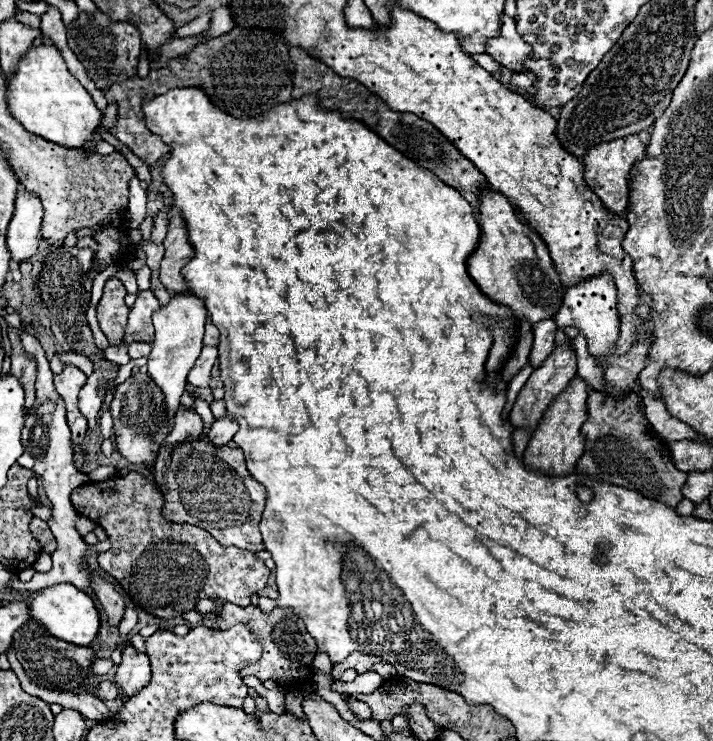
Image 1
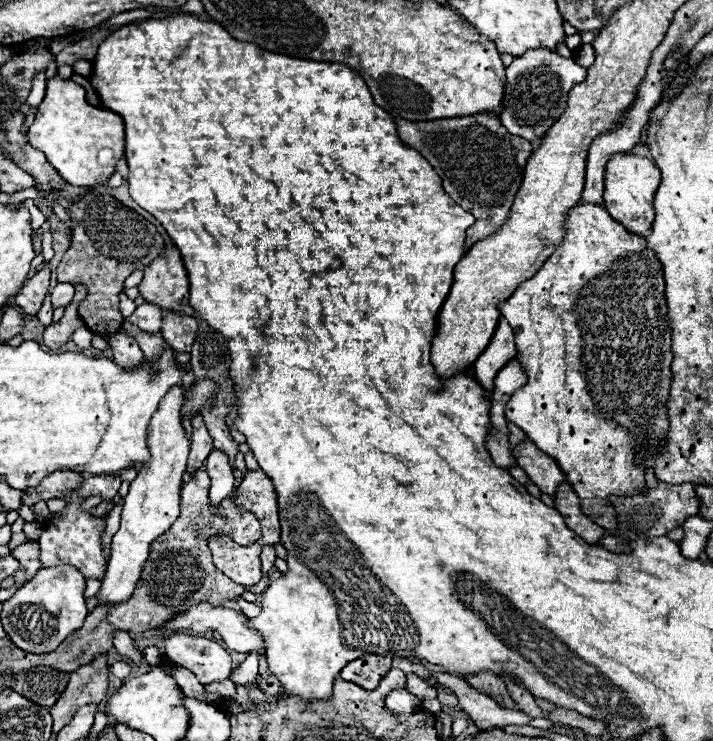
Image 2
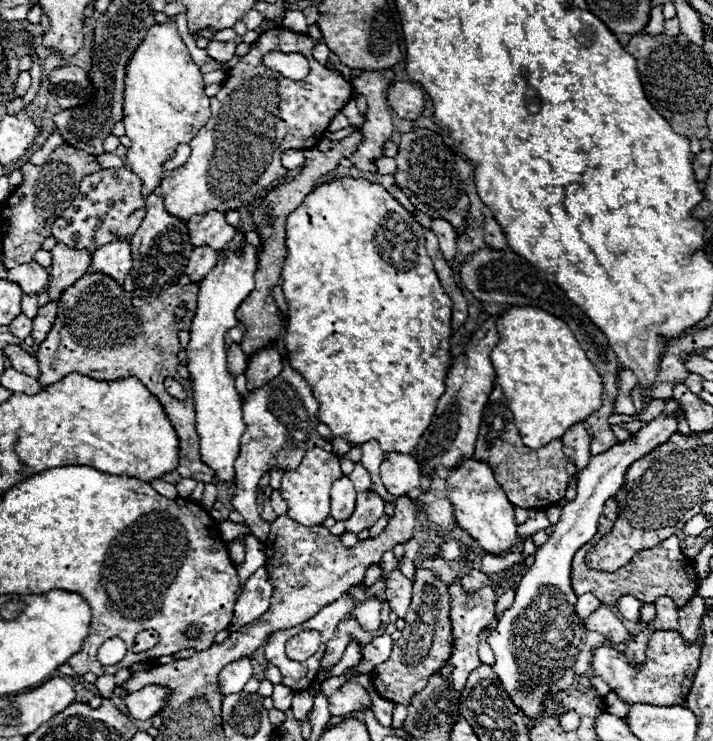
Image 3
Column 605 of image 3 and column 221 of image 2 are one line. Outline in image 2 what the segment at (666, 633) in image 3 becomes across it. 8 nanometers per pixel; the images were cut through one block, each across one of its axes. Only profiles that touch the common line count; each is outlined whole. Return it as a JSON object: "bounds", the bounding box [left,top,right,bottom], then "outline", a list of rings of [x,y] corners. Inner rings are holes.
{"bounds":[162,634,232,684],"outline":[[[172,634],[164,638],[164,646],[162,662],[192,670],[202,684],[224,680],[232,672],[230,654],[220,644],[202,636]]]}

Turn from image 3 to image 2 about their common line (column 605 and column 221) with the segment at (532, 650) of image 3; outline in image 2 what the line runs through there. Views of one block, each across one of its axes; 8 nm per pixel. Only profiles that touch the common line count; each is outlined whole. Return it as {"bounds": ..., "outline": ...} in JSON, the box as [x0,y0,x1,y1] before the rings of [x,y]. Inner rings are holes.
{"bounds":[206,450,234,512],"outline":[[[214,450],[206,460],[206,470],[210,476],[210,506],[212,512],[216,512],[222,500],[230,498],[234,490],[234,476],[228,464],[228,456],[220,450]]]}

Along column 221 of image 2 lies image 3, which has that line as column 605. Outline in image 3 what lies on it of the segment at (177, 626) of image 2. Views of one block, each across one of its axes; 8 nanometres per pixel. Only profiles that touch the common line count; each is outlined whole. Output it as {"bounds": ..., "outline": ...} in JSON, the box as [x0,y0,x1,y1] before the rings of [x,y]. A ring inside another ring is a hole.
{"bounds":[584,606,628,644],"outline":[[[600,606],[596,612],[592,612],[592,616],[588,616],[584,620],[584,626],[586,626],[586,630],[606,634],[614,644],[620,644],[628,638],[628,632],[626,632],[624,624],[606,606]]]}

